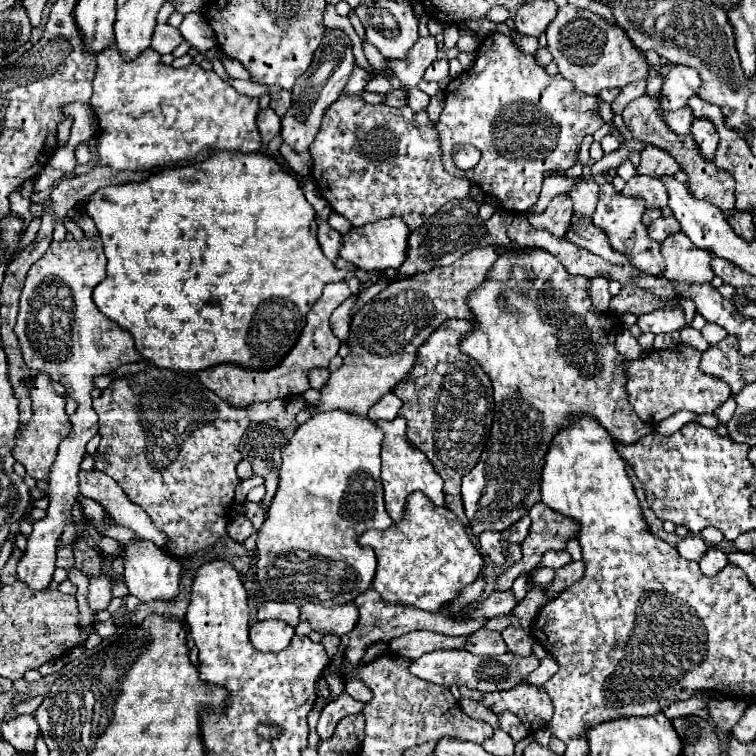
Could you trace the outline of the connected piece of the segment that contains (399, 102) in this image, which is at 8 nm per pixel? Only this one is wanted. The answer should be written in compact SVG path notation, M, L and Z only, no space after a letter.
M393 89L393 91L389 91L385 103L391 105L391 107L403 107L403 105L407 105L407 91L405 89Z

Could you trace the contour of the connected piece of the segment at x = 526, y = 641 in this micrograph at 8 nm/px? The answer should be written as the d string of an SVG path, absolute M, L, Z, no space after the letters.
M507 627L501 635L503 635L511 653L515 653L519 657L529 657L531 655L531 647L535 645L535 639L533 639L533 635L529 635L529 631Z

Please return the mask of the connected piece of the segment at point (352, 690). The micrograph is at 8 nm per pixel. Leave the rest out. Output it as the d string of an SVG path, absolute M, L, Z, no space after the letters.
M355 679L355 681L349 681L349 683L345 685L345 693L351 695L353 699L364 703L370 701L373 696L369 687L361 683L361 681L357 681L357 679Z

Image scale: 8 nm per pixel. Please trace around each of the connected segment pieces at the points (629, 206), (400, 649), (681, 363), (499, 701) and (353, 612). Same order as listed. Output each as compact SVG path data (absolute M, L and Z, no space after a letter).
M605 183L599 191L599 203L597 203L597 209L593 215L593 225L601 227L607 233L611 247L615 247L617 251L625 251L637 269L641 269L649 275L661 275L665 271L665 263L663 263L663 255L659 251L659 243L649 239L647 227L641 223L641 215L645 210L643 199L627 197L621 191L617 191L611 183Z
M415 631L401 635L391 641L391 651L407 657L407 659L417 659L419 655L433 651L433 649L465 649L469 635L461 637L449 637L433 631Z
M679 343L673 349L653 349L641 359L623 363L627 375L627 399L641 421L657 425L681 409L695 411L699 415L713 413L731 397L729 385L725 381L705 375L699 369L699 359L701 351Z
M517 683L517 687L497 693L481 693L481 691L471 691L467 687L461 687L459 691L461 697L473 699L497 715L501 711L515 713L531 733L535 733L537 729L545 729L551 723L553 703L549 695L543 691L543 687Z
M307 603L300 608L299 625L295 628L295 635L306 636L311 631L323 635L345 635L357 623L357 607L355 603L347 603L325 609L322 605Z

